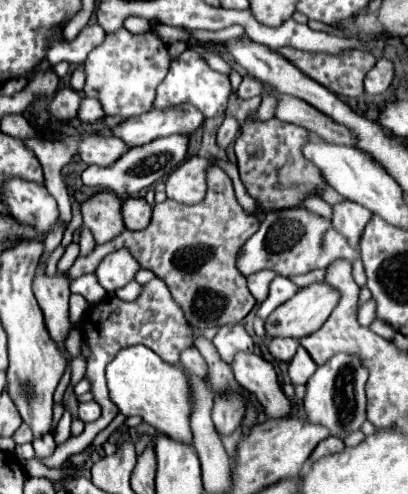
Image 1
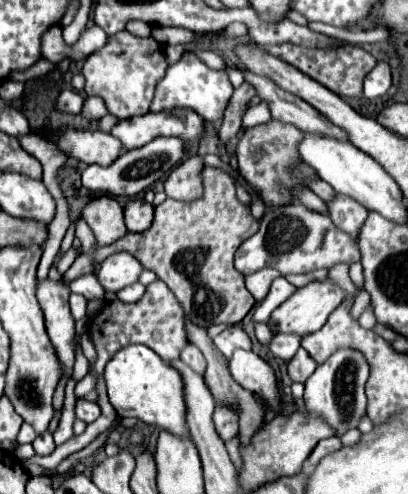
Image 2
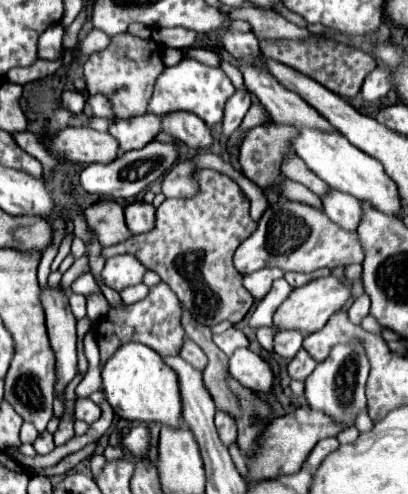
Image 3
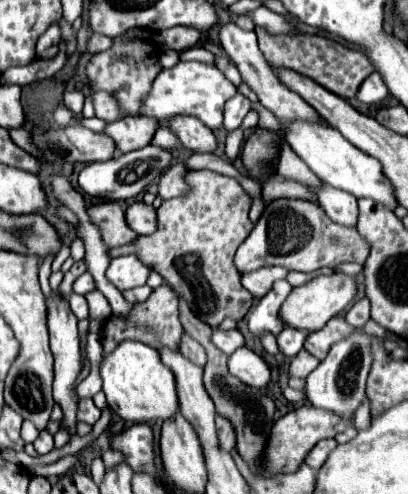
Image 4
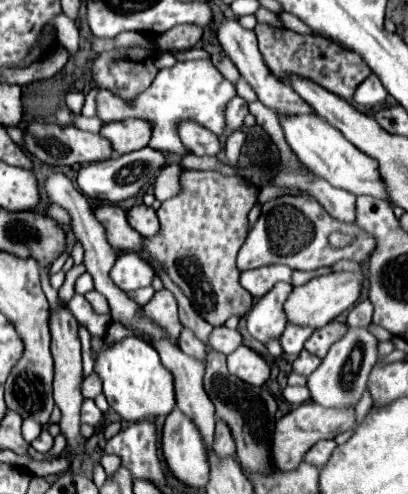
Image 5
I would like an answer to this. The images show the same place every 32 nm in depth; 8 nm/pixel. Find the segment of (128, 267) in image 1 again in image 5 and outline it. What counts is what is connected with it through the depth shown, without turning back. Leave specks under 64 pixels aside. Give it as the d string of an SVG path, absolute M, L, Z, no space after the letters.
M124 254L116 258L116 264L110 268L112 282L124 292L150 286L152 276L154 268L148 262L140 260L138 254Z

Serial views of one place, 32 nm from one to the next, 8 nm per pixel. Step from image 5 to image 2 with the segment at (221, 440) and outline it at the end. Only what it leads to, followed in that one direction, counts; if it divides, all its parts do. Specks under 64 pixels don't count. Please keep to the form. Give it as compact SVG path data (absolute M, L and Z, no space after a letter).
M216 404L214 424L216 424L216 432L220 434L222 440L230 440L232 436L236 436L238 434L238 412L236 412L236 408L226 406L226 404Z

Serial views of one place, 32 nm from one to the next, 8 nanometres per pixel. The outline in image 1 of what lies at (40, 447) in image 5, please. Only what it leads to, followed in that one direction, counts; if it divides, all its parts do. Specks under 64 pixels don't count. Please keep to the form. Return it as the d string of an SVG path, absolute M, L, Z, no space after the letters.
M52 434L42 436L40 440L34 440L32 446L34 446L34 450L36 450L36 458L48 458L48 456L52 456L52 452L56 450L56 442L54 442Z

